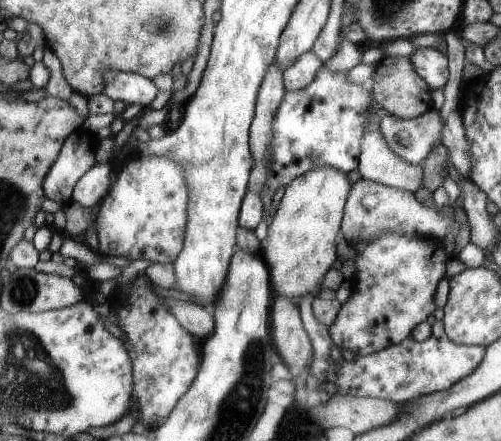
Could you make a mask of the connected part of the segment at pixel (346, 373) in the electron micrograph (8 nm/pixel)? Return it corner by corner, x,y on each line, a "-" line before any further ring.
440,317
432,326
430,337
425,341
417,342
410,335
410,337
403,339
397,344
385,347
384,350
377,351
374,354
357,356
354,362
345,361
344,366
340,367
340,369
336,369
334,361
331,359
326,379
327,382
336,383
336,387
338,387
337,394
380,398
395,404
403,404
421,395
448,390
454,383
472,374
481,365
481,362
484,361
485,349
480,344
469,346
454,343
445,332
445,323

